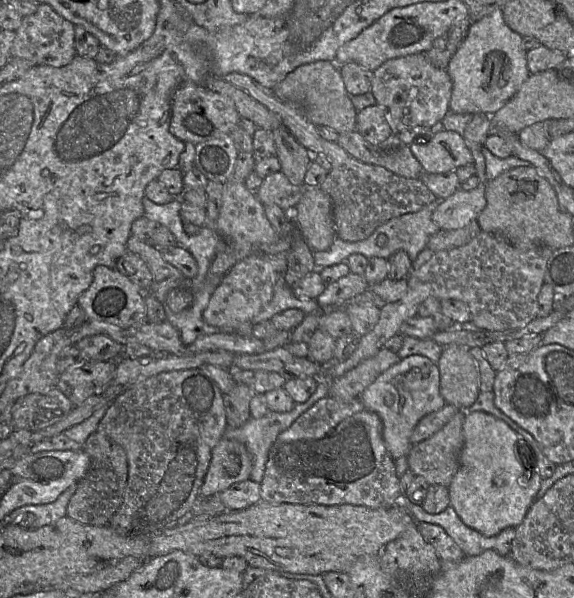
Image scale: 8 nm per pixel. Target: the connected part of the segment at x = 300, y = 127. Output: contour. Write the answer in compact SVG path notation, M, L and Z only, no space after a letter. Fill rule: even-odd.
M229 73L223 79L266 106L279 118L281 126L288 130L311 154L325 154L331 160L332 168L319 187L331 199L337 238L348 242L364 240L388 220L402 214L419 211L437 200L438 197L420 178L406 178L382 166L364 163L351 156L337 142L322 138L317 132L317 125L310 122L302 108L280 99L274 90L240 73Z

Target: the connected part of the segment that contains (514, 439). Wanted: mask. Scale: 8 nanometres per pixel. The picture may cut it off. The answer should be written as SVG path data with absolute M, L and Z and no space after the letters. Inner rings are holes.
M467 412L462 430L464 436L464 444L459 455L459 468L456 474L454 475L451 483L447 487L449 491L450 506L453 507L459 518L463 521L463 523L466 526L476 530L483 536L495 536L506 528L516 528L518 525L522 523L531 505L537 499L537 494L541 487L542 478L537 473L535 473L534 470L531 471L531 469L527 469L525 467L525 464L529 463L529 459L533 464L535 464L535 456L533 455L532 450L529 447L529 452L527 453L528 459L517 456L516 444L521 436L518 435L506 422L488 413Z

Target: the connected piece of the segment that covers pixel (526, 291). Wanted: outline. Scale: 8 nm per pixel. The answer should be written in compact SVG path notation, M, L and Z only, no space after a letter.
M481 231L463 246L434 252L427 262L408 275L406 294L397 302L387 302L380 307L378 323L371 331L360 338L354 357L346 362L333 361L328 364L327 374L330 378L342 376L361 361L375 356L384 347L388 339L400 332L405 321L417 315L419 305L428 297L434 297L439 301L456 299L464 302L470 311L470 322L479 329L499 331L525 327L538 317L538 295L544 284L547 261L553 251L553 249L544 245L514 246L496 234Z

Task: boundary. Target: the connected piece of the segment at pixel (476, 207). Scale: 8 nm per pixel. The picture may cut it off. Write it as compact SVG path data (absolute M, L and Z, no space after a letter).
M480 183L472 190L459 188L441 200L432 214L432 220L440 229L463 228L470 222L476 221L486 204L485 183Z

